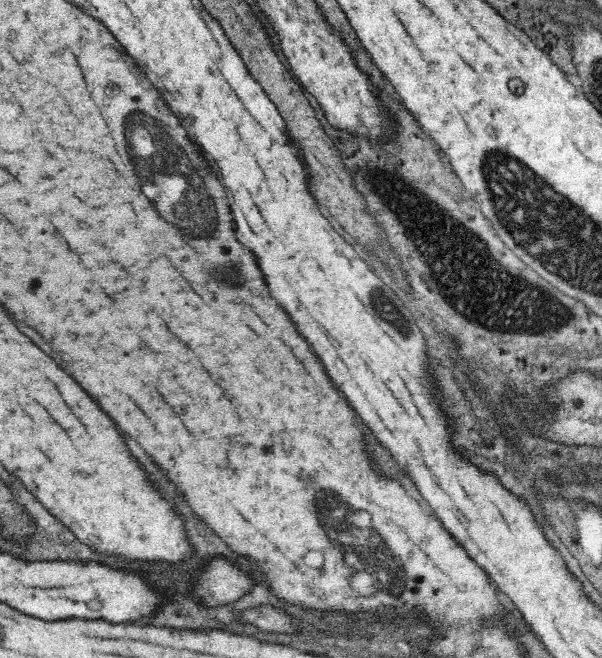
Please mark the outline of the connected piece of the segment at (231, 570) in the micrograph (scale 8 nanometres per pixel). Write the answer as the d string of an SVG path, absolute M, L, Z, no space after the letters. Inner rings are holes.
M214 558L208 568L198 576L196 594L208 600L212 606L222 606L226 602L238 600L252 588L252 580L242 574L230 560Z

